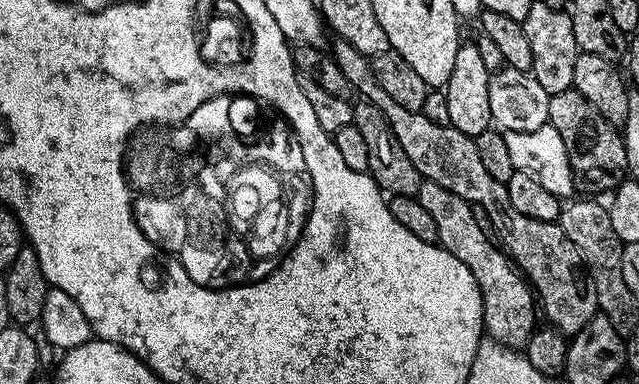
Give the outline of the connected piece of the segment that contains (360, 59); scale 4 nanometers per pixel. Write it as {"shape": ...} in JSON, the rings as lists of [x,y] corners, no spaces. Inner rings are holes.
{"shape":[[[336,41],[334,45],[333,57],[345,80],[349,80],[354,93],[359,93],[360,99],[381,108],[385,120],[389,120],[389,128],[397,144],[401,144],[401,152],[405,152],[405,156],[413,160],[413,168],[417,168],[419,175],[433,184],[441,184],[441,188],[449,188],[449,192],[461,196],[461,200],[470,202],[472,206],[485,208],[485,212],[489,212],[489,220],[493,220],[493,228],[497,228],[499,242],[505,247],[512,263],[533,287],[542,313],[544,310],[551,321],[548,323],[564,336],[581,332],[581,328],[585,328],[585,324],[589,324],[589,320],[597,312],[595,293],[582,256],[573,240],[565,236],[559,223],[521,216],[521,212],[509,205],[506,185],[493,180],[493,176],[489,176],[485,169],[485,164],[481,164],[481,155],[477,152],[474,138],[470,138],[465,132],[457,132],[457,128],[452,126],[433,124],[433,120],[426,118],[422,112],[409,112],[401,108],[401,104],[393,101],[385,93],[385,88],[377,84],[377,76],[373,76],[370,61],[361,52],[357,52],[353,44]]]}

